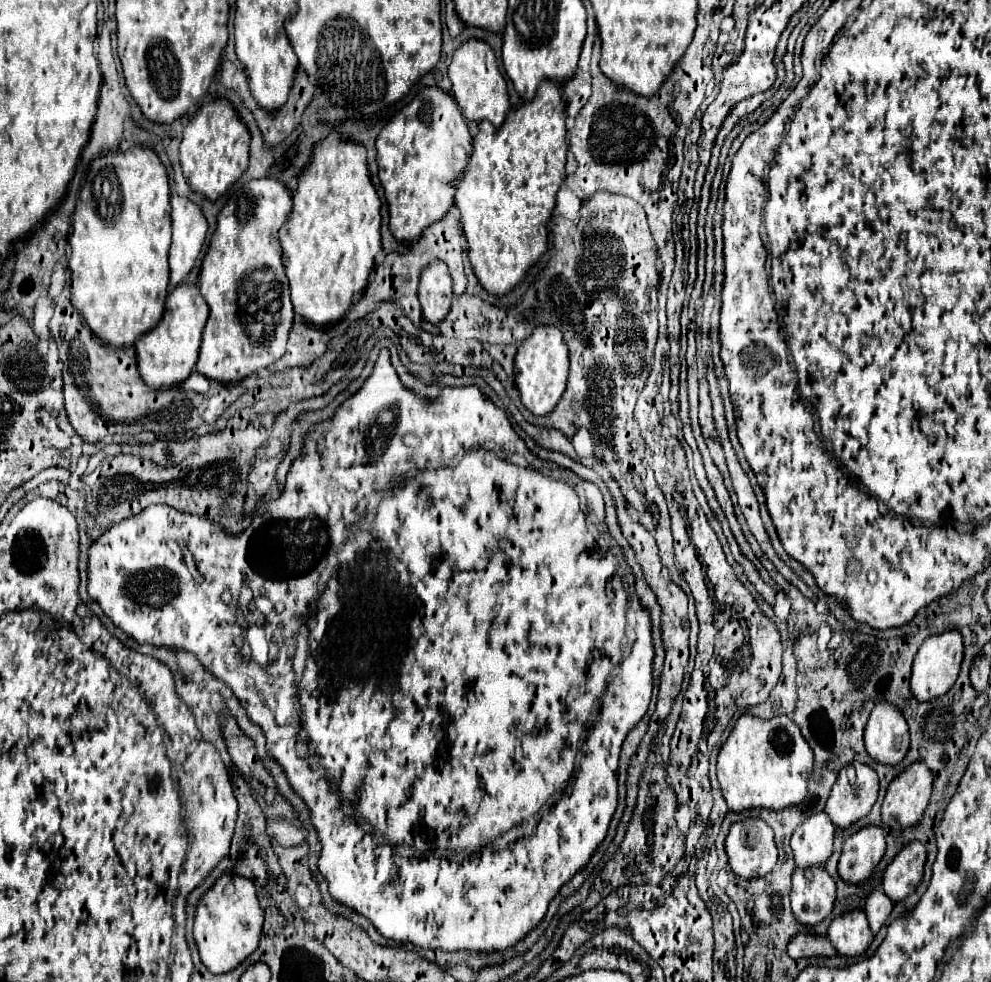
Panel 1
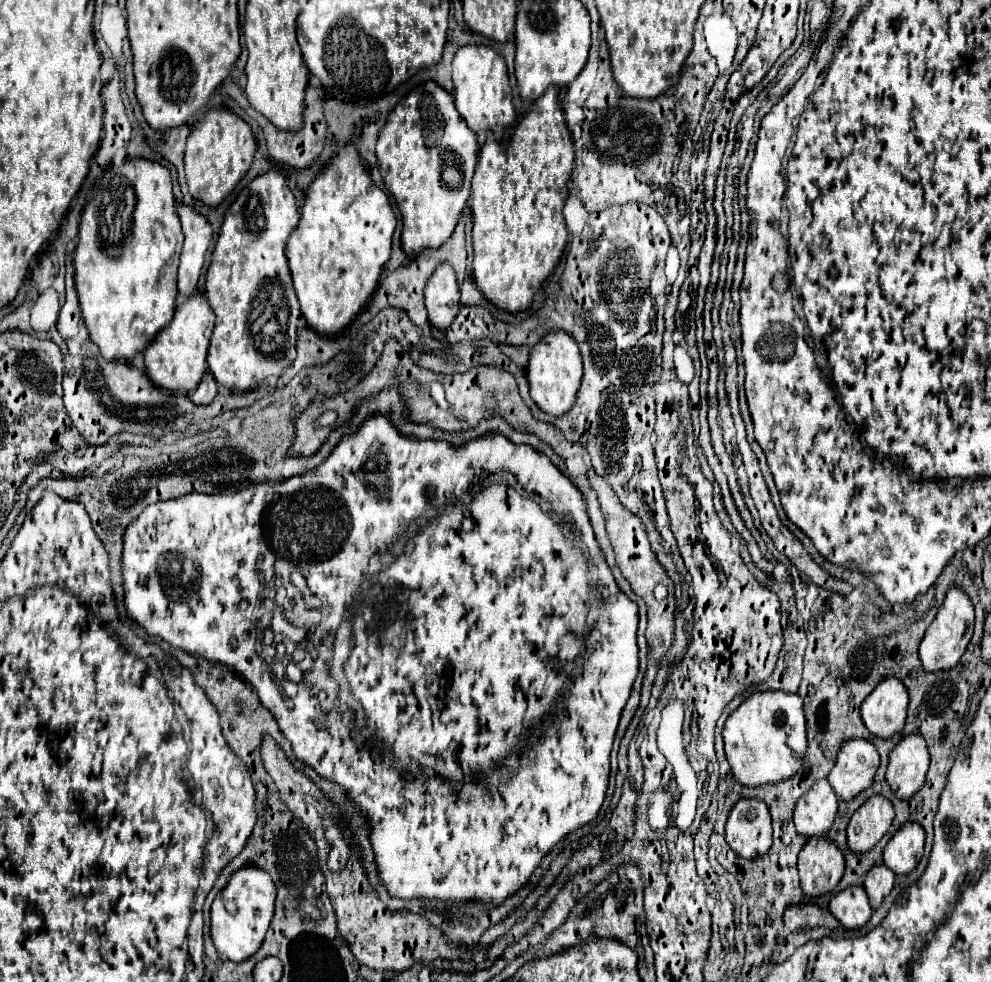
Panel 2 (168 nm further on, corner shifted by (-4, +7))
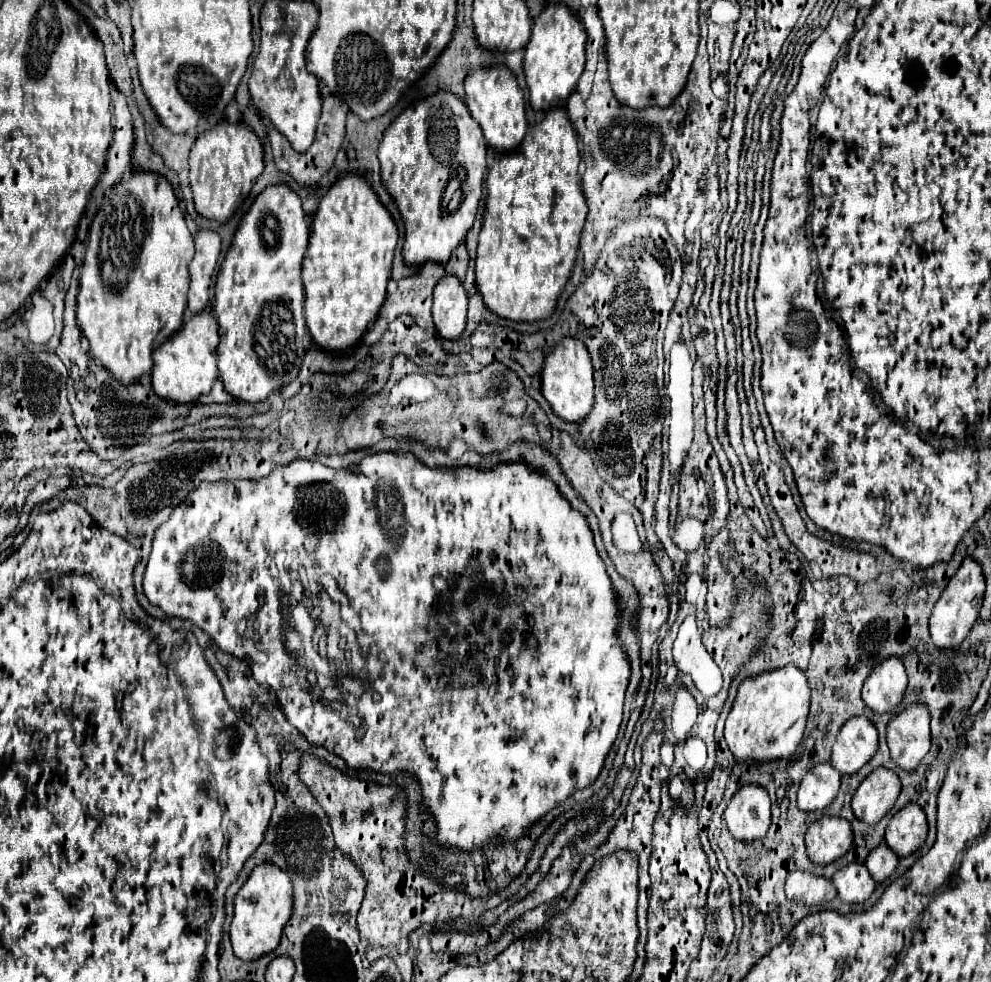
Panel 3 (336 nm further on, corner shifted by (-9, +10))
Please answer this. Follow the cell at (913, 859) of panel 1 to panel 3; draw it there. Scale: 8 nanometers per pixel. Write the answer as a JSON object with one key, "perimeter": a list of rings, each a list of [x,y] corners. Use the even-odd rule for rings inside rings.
{"perimeter":[[[908,803],[890,819],[884,839],[898,857],[906,857],[924,845],[926,833],[926,813],[920,805]]]}

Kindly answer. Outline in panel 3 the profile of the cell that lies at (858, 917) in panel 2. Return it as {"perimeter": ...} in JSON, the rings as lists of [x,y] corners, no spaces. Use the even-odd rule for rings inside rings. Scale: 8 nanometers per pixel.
{"perimeter":[[[858,861],[838,869],[832,875],[832,883],[838,889],[840,899],[846,901],[846,903],[862,903],[864,899],[870,897],[870,893],[876,887],[876,883],[870,877],[866,865],[858,863]]]}

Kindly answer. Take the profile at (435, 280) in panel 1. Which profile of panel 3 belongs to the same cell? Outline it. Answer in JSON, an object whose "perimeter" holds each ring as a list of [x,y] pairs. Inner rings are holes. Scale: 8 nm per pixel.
{"perimeter":[[[446,275],[434,289],[434,327],[442,339],[458,339],[466,327],[468,297],[458,277]]]}

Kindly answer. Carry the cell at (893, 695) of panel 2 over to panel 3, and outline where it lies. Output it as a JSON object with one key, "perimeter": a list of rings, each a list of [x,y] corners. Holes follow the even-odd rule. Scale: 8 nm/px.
{"perimeter":[[[896,655],[888,657],[870,671],[870,677],[862,687],[862,699],[876,713],[892,711],[900,703],[906,683],[908,679],[902,659]]]}

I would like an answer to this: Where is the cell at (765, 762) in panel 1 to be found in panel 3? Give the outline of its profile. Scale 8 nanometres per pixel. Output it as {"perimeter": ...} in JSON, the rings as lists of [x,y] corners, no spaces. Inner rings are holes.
{"perimeter":[[[784,665],[752,679],[744,679],[738,685],[738,695],[726,719],[726,743],[738,759],[770,761],[776,757],[790,757],[802,741],[808,709],[810,687],[804,671],[800,671],[796,665]]]}

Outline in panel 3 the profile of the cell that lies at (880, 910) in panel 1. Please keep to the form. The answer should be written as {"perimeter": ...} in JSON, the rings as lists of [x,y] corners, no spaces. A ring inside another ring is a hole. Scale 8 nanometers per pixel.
{"perimeter":[[[884,841],[882,845],[878,845],[878,849],[872,849],[872,853],[866,857],[866,867],[876,883],[884,881],[896,869],[896,863],[898,863],[896,853]]]}

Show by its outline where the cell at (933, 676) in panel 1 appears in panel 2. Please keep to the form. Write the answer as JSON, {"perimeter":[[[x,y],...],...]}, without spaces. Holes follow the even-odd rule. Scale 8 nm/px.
{"perimeter":[[[951,588],[947,592],[947,598],[945,598],[943,606],[939,608],[935,620],[927,628],[921,646],[919,646],[919,660],[921,660],[923,670],[933,674],[933,672],[939,672],[939,670],[955,668],[957,662],[961,660],[963,652],[967,650],[971,636],[973,636],[973,604],[963,590]]]}

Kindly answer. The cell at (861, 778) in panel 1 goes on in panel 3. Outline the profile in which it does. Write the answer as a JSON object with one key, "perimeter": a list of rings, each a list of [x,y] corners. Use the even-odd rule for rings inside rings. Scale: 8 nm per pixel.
{"perimeter":[[[852,717],[842,725],[832,745],[830,763],[842,775],[852,775],[860,767],[864,767],[874,757],[876,751],[878,751],[878,733],[872,721],[866,717]]]}

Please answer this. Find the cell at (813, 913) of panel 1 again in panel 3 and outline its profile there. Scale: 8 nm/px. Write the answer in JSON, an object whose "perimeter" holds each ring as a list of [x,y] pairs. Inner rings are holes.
{"perimeter":[[[822,815],[806,831],[806,847],[814,863],[832,863],[852,847],[852,827],[844,817]]]}

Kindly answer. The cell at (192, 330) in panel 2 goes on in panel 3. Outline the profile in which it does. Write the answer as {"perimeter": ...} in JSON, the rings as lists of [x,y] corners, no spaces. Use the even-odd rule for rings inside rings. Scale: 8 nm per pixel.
{"perimeter":[[[202,311],[194,315],[184,327],[170,337],[164,345],[154,351],[154,367],[152,367],[152,389],[158,397],[174,401],[174,403],[194,403],[200,395],[210,393],[212,383],[218,379],[218,323],[208,313]]]}

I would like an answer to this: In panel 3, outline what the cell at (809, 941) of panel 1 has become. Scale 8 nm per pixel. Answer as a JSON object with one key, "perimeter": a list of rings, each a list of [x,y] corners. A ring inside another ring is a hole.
{"perimeter":[[[794,871],[786,879],[786,897],[796,903],[816,905],[832,901],[836,897],[836,889],[826,877],[812,875],[808,871]]]}

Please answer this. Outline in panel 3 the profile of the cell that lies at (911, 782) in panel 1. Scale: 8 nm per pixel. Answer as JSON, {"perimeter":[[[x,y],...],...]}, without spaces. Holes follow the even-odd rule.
{"perimeter":[[[914,703],[888,723],[888,747],[892,761],[904,769],[916,769],[930,749],[930,711]]]}

